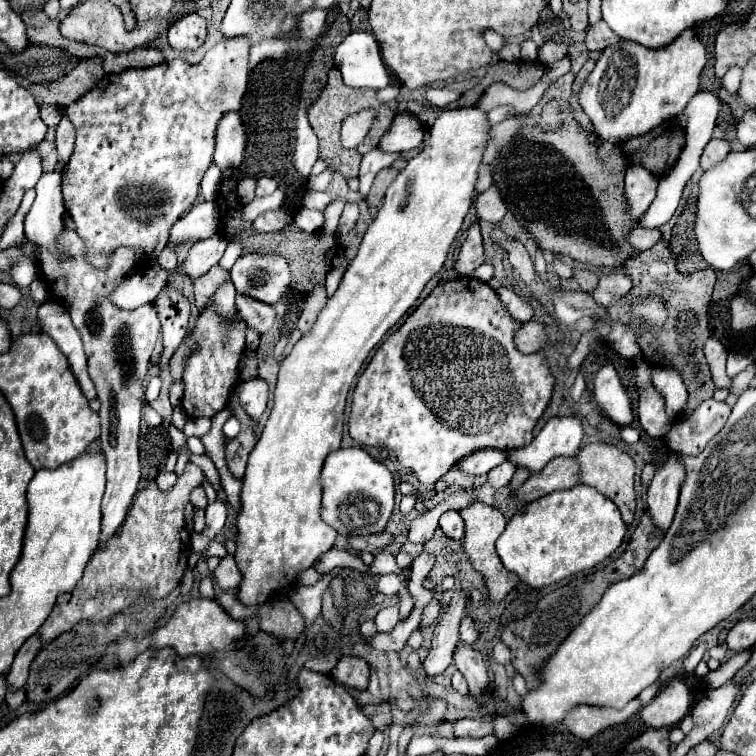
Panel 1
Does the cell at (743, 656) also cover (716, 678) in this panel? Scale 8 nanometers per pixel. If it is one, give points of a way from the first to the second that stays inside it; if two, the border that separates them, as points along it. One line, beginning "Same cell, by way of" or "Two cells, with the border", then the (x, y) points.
Same cell, by way of (729, 668)

